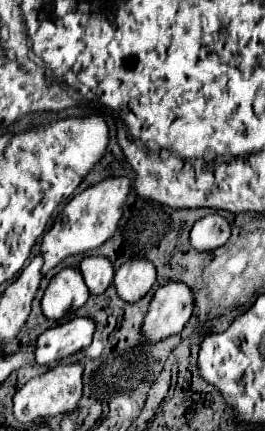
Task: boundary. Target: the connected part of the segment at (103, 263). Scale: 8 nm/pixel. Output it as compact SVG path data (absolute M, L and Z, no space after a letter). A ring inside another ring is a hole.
M89 256L89 258L85 258L79 264L79 270L81 270L81 276L83 276L85 286L89 288L91 296L103 294L107 290L107 286L111 284L113 274L115 274L111 262L107 258L103 258L103 256Z

